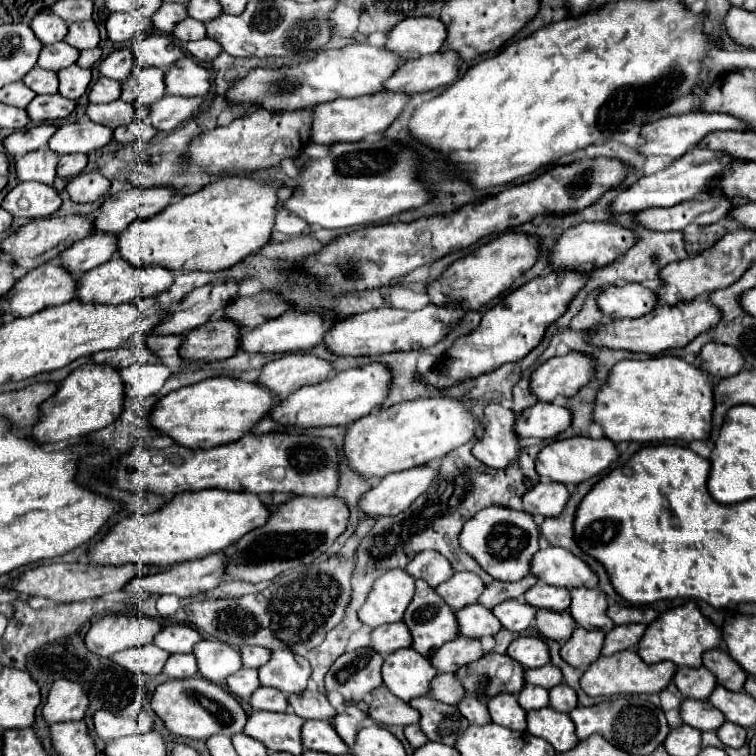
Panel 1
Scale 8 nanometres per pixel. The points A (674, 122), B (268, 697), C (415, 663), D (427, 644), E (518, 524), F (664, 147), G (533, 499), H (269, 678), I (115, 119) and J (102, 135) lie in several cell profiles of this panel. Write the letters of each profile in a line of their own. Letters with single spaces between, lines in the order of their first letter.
A F
B
C
D
E
G
H
I
J

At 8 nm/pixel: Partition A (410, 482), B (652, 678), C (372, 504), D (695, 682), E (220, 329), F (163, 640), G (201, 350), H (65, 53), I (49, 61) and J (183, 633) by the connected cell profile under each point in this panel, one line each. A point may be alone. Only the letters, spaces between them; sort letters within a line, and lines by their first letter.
A C
B
D
E G
F J
H I

